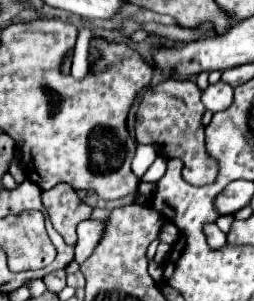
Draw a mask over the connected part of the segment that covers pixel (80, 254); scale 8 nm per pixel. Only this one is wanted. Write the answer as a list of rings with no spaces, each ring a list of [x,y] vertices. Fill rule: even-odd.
[[[87,219],[83,221],[83,225],[77,227],[79,241],[75,245],[75,261],[85,261],[85,257],[89,257],[89,253],[101,239],[101,229],[105,229],[105,221],[95,221],[95,219]]]

